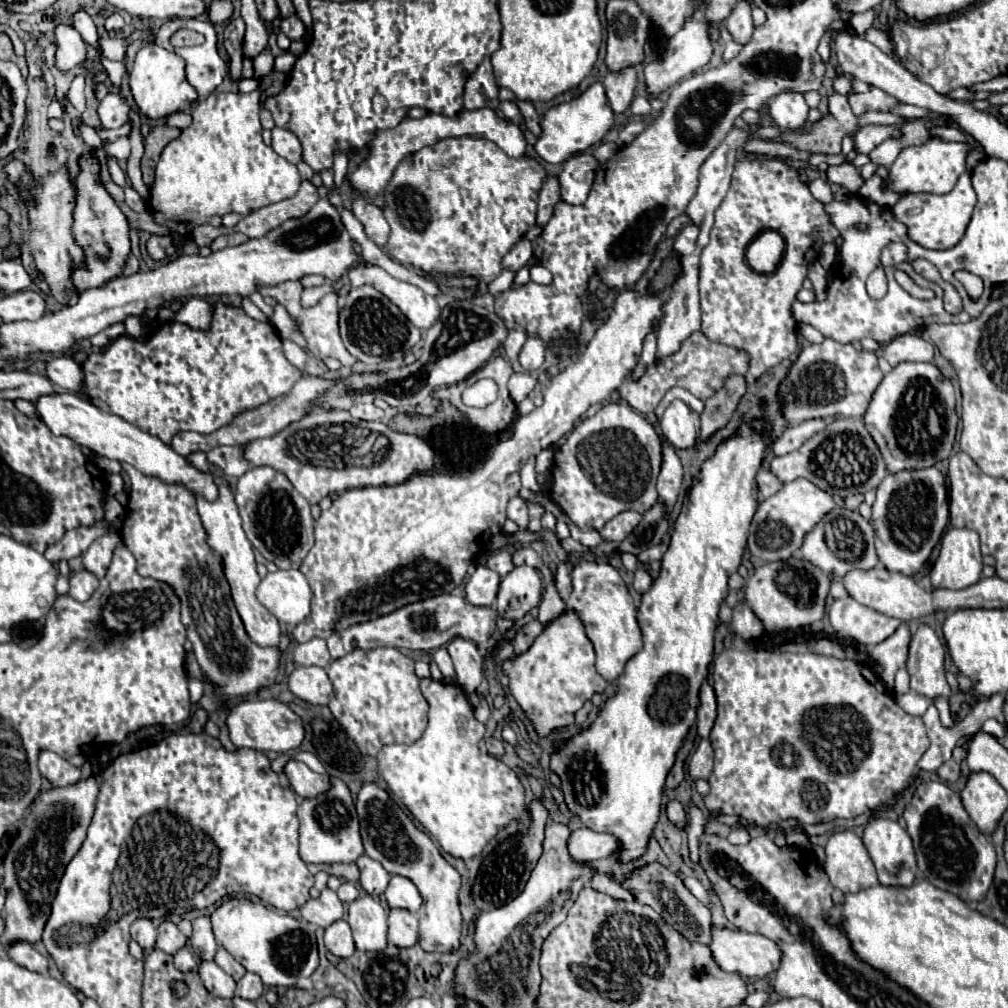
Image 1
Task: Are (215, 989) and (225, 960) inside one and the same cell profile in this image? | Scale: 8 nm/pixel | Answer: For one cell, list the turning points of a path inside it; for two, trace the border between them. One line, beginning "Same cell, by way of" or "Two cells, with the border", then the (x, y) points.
Two cells, with the border (214, 961), (226, 974), (232, 976), (236, 982)

